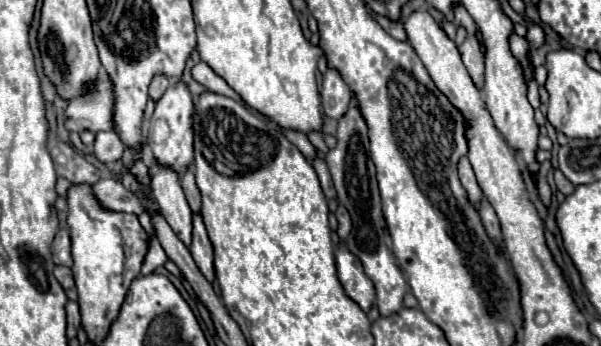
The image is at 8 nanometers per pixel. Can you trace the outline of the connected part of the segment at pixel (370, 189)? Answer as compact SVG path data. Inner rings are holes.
M350 102L350 108L344 118L338 120L338 132L336 132L336 148L328 150L326 162L332 174L334 188L338 192L340 204L348 210L352 218L352 232L346 238L346 246L352 254L356 254L362 264L366 276L374 282L376 288L376 306L382 316L388 316L402 308L402 298L406 294L406 278L402 270L398 268L390 246L388 246L388 234L386 234L386 220L380 206L380 194L376 184L376 172L374 162L370 158L370 144L368 144L368 128L366 122L356 106L356 102Z

